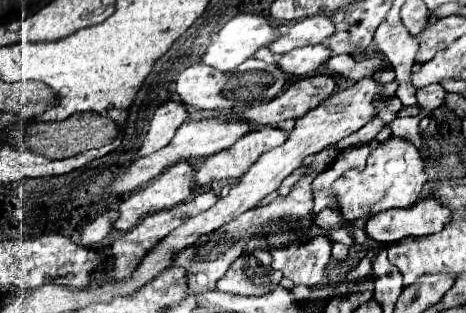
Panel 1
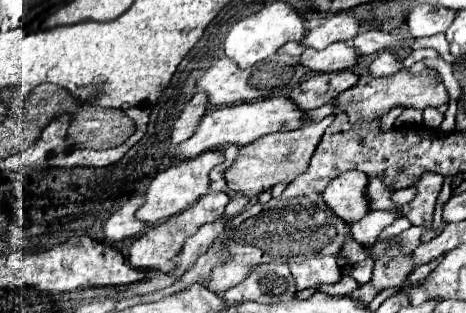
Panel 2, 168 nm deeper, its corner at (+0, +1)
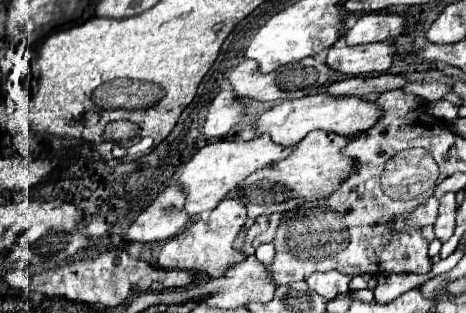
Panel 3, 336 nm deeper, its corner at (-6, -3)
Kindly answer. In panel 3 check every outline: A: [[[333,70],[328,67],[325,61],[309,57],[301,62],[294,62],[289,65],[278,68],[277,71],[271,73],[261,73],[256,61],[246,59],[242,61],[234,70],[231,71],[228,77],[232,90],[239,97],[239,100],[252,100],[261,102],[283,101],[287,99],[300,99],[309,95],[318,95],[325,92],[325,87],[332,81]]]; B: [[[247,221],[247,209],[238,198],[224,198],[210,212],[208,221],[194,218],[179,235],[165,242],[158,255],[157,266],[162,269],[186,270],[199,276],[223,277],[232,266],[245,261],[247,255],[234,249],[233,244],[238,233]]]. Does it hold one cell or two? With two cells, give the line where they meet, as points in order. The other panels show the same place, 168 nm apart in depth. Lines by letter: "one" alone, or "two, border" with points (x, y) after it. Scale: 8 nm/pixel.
A: one
B: one

